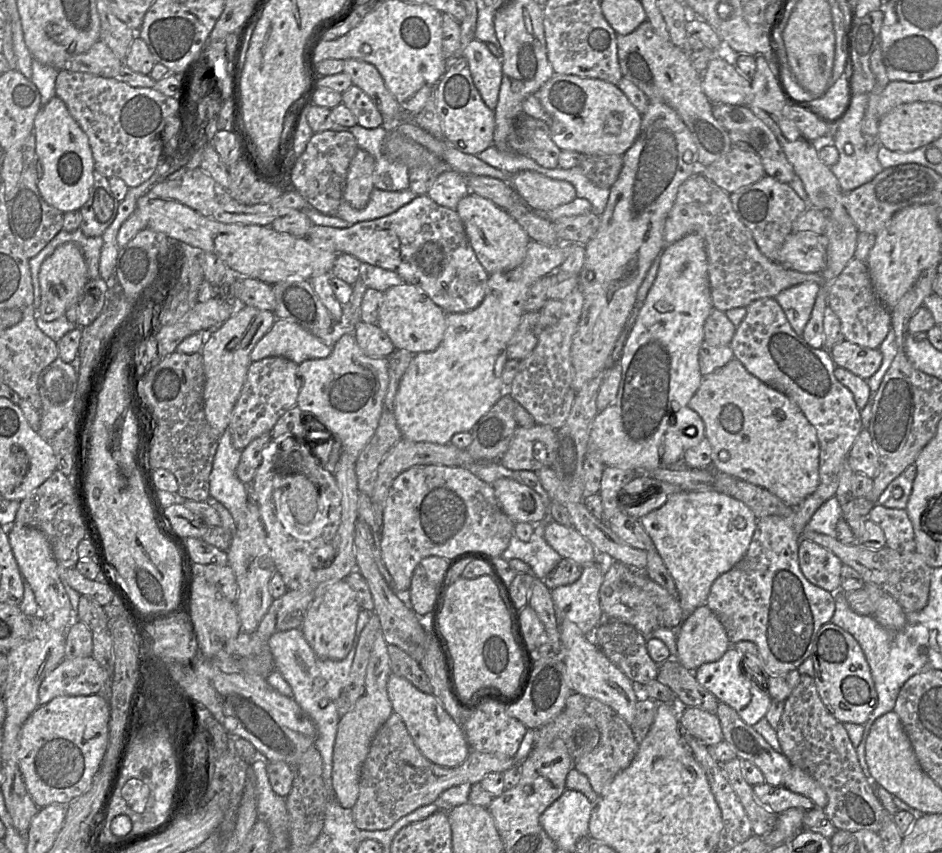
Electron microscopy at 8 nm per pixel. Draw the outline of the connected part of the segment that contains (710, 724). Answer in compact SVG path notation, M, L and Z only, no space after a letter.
M696 707L682 708L679 724L683 732L695 738L707 747L723 741L723 733L716 714Z

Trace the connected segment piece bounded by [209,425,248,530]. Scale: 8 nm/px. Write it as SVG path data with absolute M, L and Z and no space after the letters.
M229 425L220 436L210 474L210 496L221 502L234 518L237 530L245 529L248 507L248 486L239 480L236 469L242 451L235 448Z

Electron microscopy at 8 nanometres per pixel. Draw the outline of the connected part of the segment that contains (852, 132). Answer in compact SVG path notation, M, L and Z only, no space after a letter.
M852 94L842 118L832 122L836 123L836 127L834 135L829 140L837 147L839 159L843 154L842 147L845 148L846 144L850 144L854 148L854 145L859 146L860 143L863 143L861 128L868 96L869 94Z

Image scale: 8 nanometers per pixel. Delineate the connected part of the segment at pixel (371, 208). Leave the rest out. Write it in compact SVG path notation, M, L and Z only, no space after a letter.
M374 187L369 202L363 209L356 210L352 208L342 197L335 216L350 224L375 220L396 212L416 197L417 195L410 189L383 191Z

